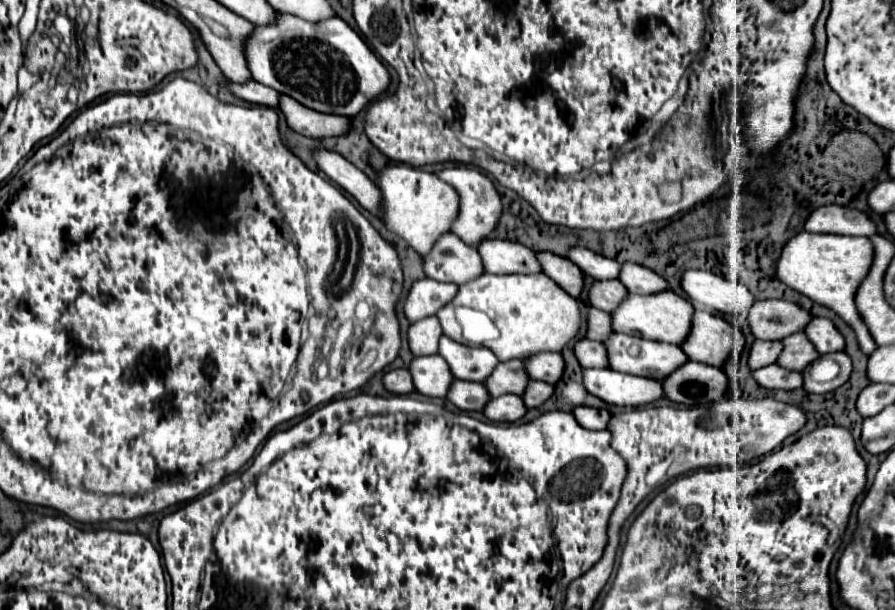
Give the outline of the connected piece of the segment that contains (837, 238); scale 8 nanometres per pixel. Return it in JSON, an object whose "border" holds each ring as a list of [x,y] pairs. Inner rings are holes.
{"border":[[[802,231],[794,235],[782,249],[776,261],[776,277],[790,289],[806,295],[814,303],[820,303],[834,313],[838,313],[854,331],[858,347],[862,353],[872,353],[876,349],[864,321],[854,307],[854,293],[872,265],[872,243],[866,237],[848,235],[818,235]]]}

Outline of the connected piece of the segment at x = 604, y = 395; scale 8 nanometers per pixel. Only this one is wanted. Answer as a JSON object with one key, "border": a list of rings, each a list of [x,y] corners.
{"border":[[[582,369],[582,381],[590,395],[618,407],[638,407],[662,397],[660,381],[612,369]]]}

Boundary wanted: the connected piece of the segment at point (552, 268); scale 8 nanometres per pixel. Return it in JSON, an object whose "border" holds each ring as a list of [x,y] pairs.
{"border":[[[536,253],[536,259],[542,271],[560,285],[568,295],[578,297],[582,291],[582,271],[570,259],[554,255],[554,253]]]}

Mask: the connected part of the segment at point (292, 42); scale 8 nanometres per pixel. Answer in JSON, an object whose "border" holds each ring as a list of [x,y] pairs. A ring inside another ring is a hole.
{"border":[[[278,13],[274,23],[254,25],[254,31],[244,41],[244,57],[254,81],[272,87],[278,93],[290,95],[308,109],[330,115],[354,117],[360,109],[374,101],[390,83],[390,75],[380,63],[380,59],[370,51],[362,37],[340,17],[328,17],[328,21],[310,23],[302,21],[300,17],[294,17],[292,13]]]}

